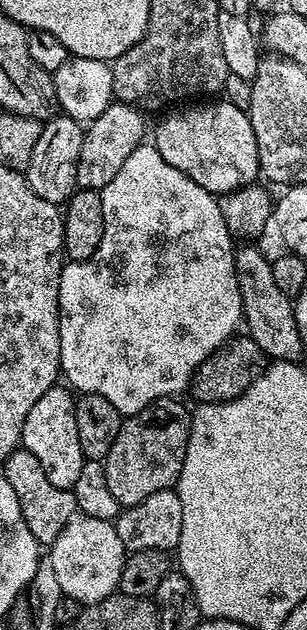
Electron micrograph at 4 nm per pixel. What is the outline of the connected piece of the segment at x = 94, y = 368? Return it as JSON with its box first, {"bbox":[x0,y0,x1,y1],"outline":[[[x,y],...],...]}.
{"bbox":[60,145,244,417],"outline":[[[153,145],[136,147],[128,157],[122,169],[114,173],[114,177],[100,192],[102,201],[102,217],[104,232],[102,241],[98,241],[98,249],[92,258],[65,262],[60,274],[60,369],[69,388],[85,395],[101,395],[118,409],[122,417],[136,415],[152,403],[161,399],[180,397],[191,388],[196,370],[213,355],[218,348],[241,330],[244,310],[242,309],[242,293],[236,280],[236,257],[234,254],[234,236],[229,231],[222,217],[219,198],[202,188],[197,181],[192,181],[184,172],[179,172],[173,165],[163,160],[162,154]]]}

